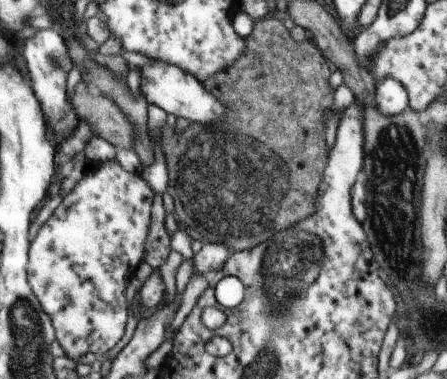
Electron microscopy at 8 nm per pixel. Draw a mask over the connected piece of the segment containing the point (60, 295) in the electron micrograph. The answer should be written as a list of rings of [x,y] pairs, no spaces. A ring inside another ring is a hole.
[[[112,159],[78,181],[30,241],[30,286],[42,308],[50,315],[57,342],[65,356],[74,362],[88,353],[102,359],[124,337],[130,315],[126,287],[145,261],[146,243],[153,224],[153,206],[154,191],[148,181],[141,174],[125,171],[118,161]]]

